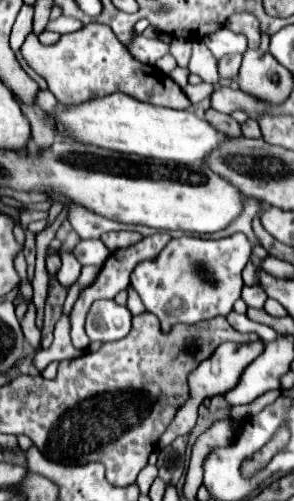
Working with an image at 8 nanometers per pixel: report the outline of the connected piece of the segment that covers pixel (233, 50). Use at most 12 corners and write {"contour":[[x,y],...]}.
{"contour":[[228,28],[204,36],[216,60],[228,54],[242,54],[246,38]]}

